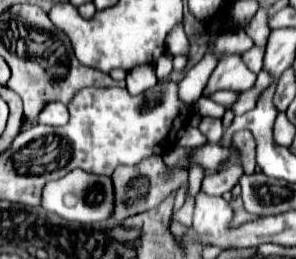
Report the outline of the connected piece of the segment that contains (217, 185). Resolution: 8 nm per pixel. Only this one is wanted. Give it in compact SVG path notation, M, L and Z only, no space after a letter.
M232 165L226 171L216 173L216 175L206 175L202 183L202 191L206 191L208 195L224 195L226 191L232 191L234 185L238 185L242 175L244 171L238 165Z

